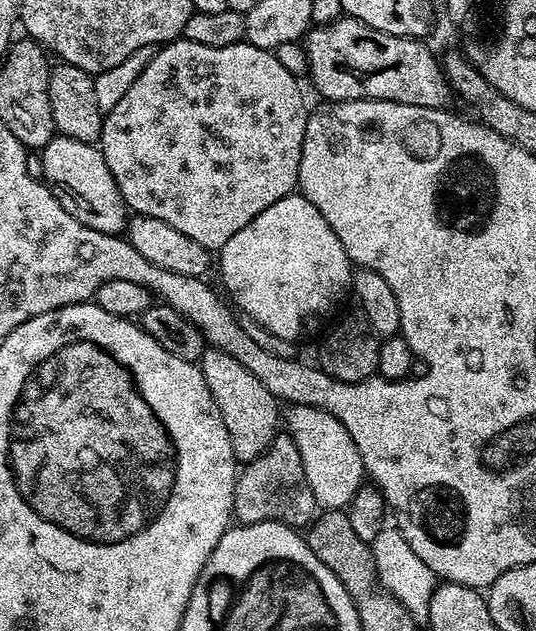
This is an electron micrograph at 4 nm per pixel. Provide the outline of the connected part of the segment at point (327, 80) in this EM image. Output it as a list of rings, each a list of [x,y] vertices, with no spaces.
[[[342,16],[333,22],[317,24],[310,29],[303,39],[307,56],[307,78],[322,94],[325,102],[354,102],[370,98],[384,102],[411,104],[423,108],[440,110],[448,107],[451,99],[449,84],[445,80],[445,72],[439,58],[425,47],[424,41],[403,36],[391,36],[387,32],[379,32],[367,24],[348,16]]]

